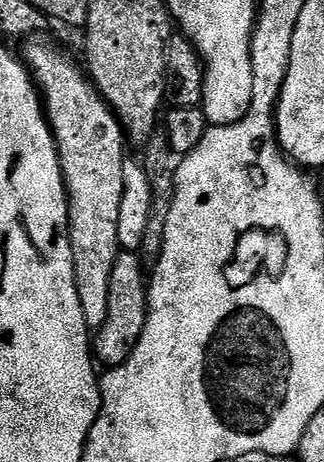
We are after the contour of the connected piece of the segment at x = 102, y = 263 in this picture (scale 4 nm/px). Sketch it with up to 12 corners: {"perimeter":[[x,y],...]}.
{"perimeter":[[29,42],[69,195],[79,306],[107,318],[127,141],[65,52]]}

